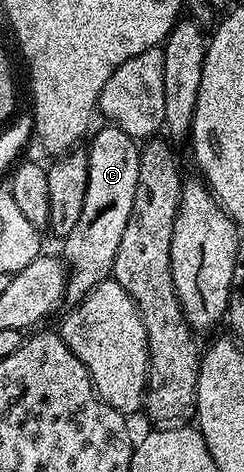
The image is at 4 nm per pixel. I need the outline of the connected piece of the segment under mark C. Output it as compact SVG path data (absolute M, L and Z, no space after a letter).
M103 123L97 129L90 134L91 145L86 146L85 207L73 231L69 231L69 235L61 241L61 257L69 270L65 297L71 303L82 301L92 287L112 276L117 247L121 247L121 235L125 235L125 223L129 223L129 215L133 211L133 195L137 191L140 146L136 138L125 135L121 127L110 123Z

